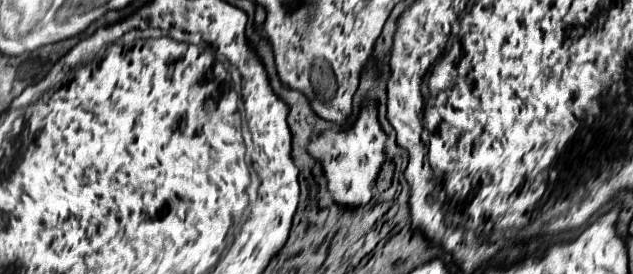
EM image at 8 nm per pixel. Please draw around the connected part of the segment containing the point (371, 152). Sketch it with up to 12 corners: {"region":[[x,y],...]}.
{"region":[[377,103],[349,131],[325,131],[323,159],[335,201],[365,205],[385,163]]}

